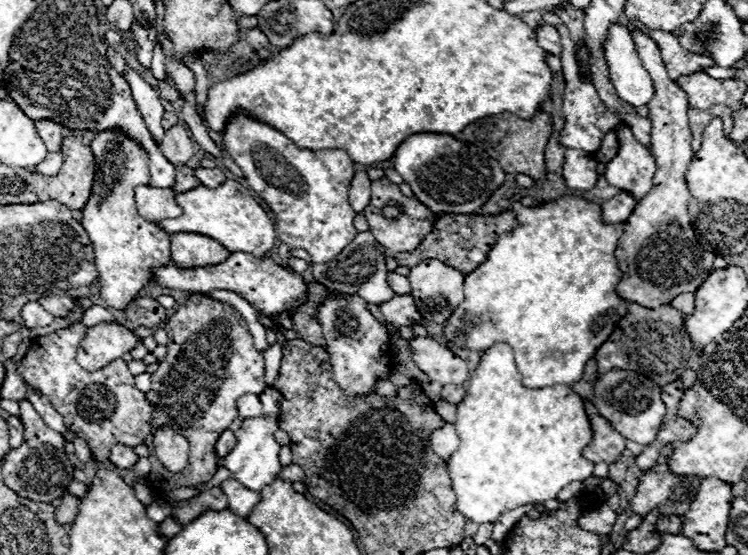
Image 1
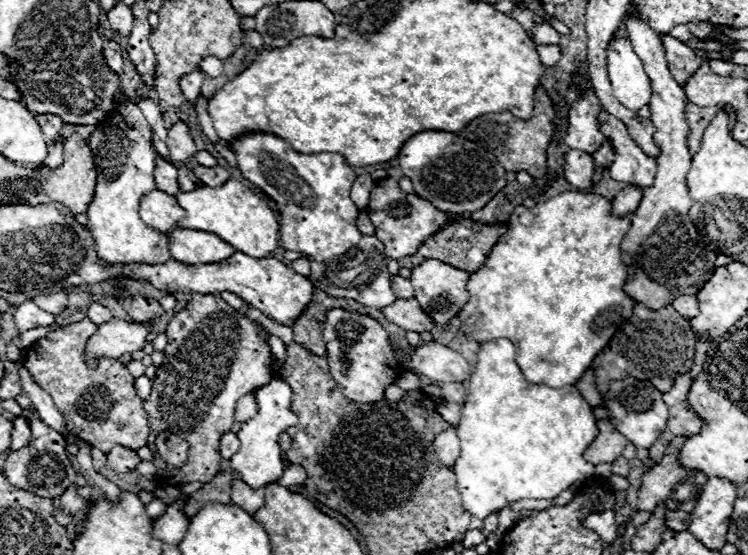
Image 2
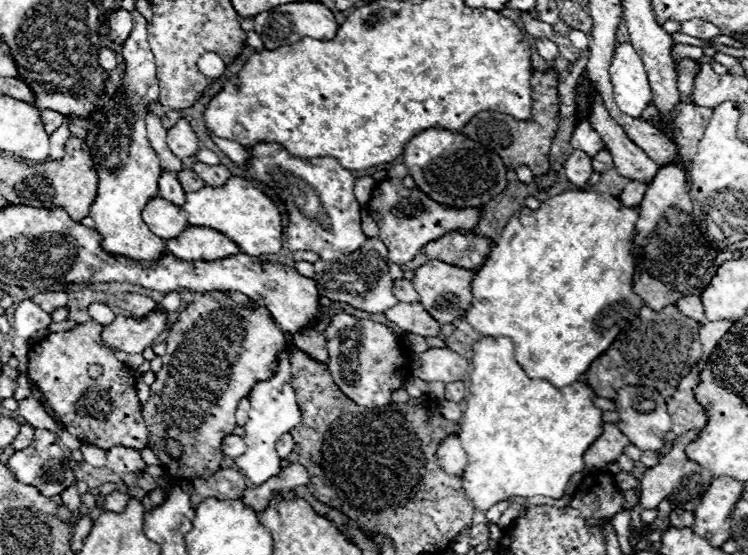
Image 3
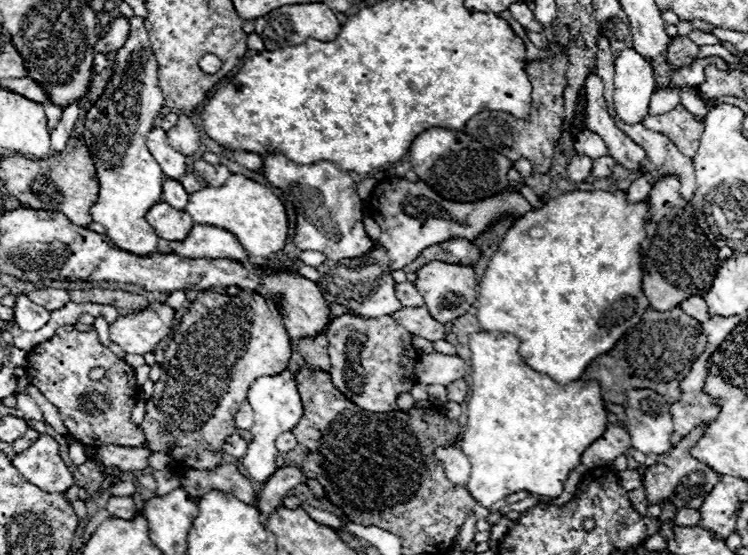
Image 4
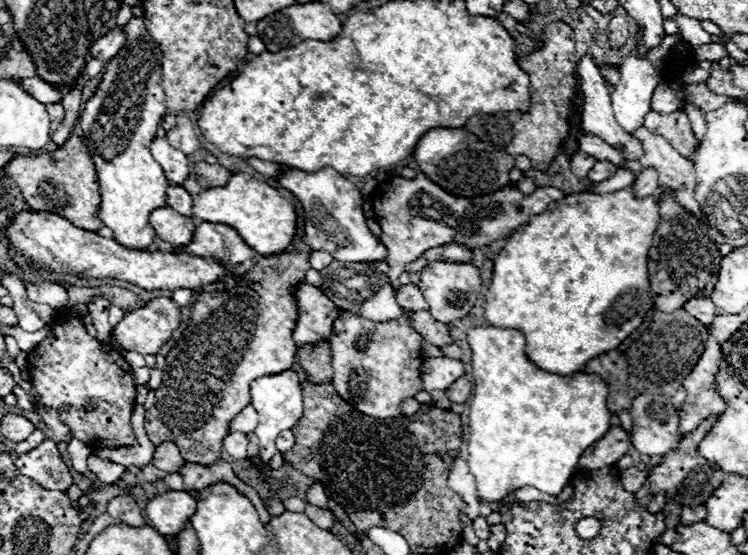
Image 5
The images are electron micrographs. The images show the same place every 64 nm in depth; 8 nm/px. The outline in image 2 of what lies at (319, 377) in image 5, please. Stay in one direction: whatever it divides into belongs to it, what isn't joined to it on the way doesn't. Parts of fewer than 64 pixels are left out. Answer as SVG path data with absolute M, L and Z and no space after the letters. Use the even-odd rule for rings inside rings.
M302 314L294 328L294 342L304 344L310 352L318 356L326 356L326 342L322 338L322 324L314 318L314 314Z

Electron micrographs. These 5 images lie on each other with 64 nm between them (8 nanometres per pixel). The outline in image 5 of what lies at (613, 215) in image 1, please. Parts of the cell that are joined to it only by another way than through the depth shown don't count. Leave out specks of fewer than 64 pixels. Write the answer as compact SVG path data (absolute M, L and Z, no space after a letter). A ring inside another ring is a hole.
M648 168L644 170L644 174L640 172L636 182L634 182L634 194L638 198L644 198L644 196L650 196L658 192L658 172L654 168Z

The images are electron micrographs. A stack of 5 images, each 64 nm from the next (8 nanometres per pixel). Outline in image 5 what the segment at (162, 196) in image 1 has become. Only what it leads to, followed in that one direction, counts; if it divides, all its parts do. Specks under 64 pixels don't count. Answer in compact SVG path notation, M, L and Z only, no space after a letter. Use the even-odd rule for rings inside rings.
M162 206L150 214L150 224L156 230L156 236L174 248L186 246L192 242L192 234L196 224L188 218L172 210L170 206Z

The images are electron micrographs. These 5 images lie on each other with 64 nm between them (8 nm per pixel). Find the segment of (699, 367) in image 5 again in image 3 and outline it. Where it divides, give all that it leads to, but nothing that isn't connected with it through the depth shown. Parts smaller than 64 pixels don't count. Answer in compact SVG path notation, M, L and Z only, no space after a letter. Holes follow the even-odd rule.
M694 364L692 372L684 376L684 380L680 380L676 394L666 400L670 418L672 418L672 430L668 432L668 438L666 438L666 450L684 432L702 430L708 424L708 412L704 410L702 404L698 404L694 396L694 388L698 382L700 382L700 370L698 370L698 364Z

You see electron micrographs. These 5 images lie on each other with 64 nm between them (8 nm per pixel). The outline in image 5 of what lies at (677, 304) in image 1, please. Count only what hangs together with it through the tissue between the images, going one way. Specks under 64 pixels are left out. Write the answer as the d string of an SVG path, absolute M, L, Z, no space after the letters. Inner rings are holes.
M704 298L704 300L688 300L688 304L684 304L684 310L690 312L690 316L694 316L696 320L700 320L704 326L710 326L714 322L714 318L716 318L716 306L708 298Z

